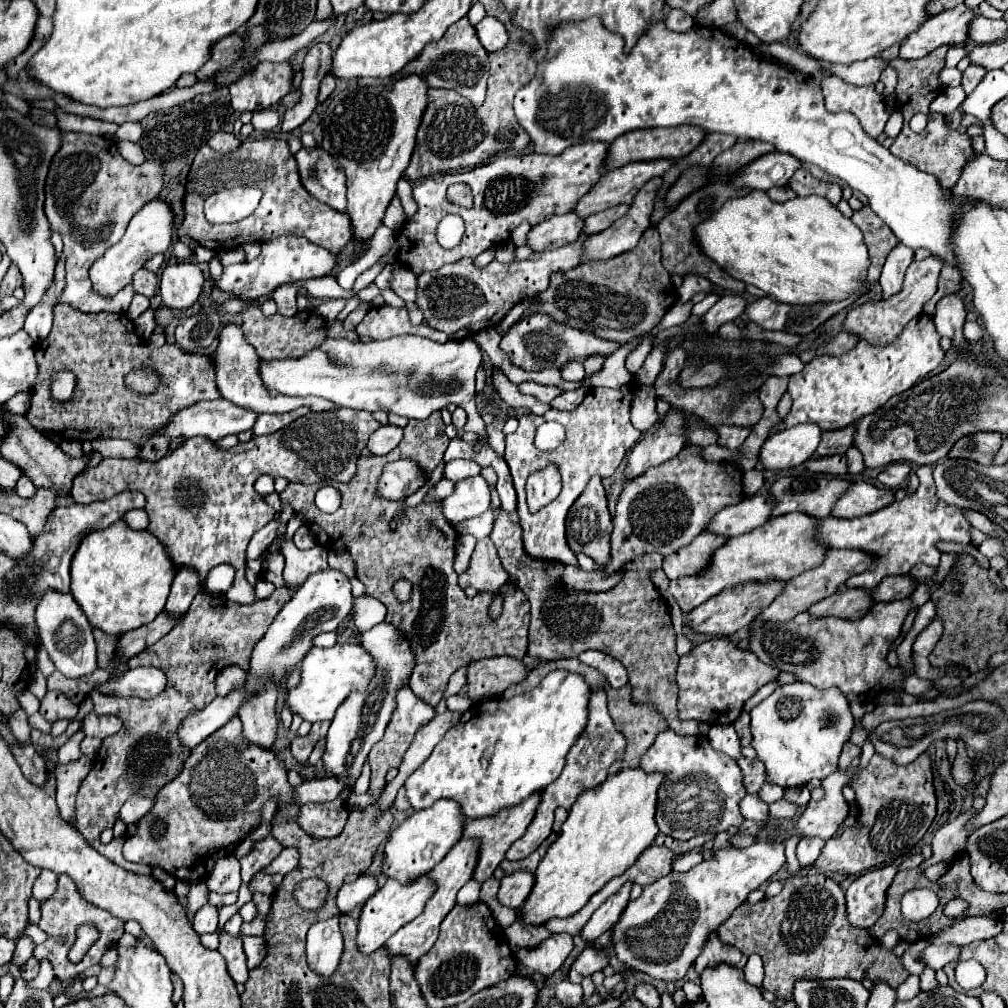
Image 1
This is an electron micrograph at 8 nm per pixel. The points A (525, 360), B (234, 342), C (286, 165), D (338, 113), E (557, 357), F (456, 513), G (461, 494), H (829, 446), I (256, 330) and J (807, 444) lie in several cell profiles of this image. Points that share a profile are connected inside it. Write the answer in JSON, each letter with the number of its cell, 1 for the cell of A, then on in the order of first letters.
{"A":1,"B":2,"C":3,"D":4,"E":1,"F":5,"G":5,"H":6,"I":7,"J":8}

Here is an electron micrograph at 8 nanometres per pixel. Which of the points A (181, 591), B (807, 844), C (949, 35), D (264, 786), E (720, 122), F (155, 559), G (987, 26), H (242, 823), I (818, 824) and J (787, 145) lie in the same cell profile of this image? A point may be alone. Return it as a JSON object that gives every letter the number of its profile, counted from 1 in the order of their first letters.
{"A":1,"B":2,"C":3,"D":4,"E":5,"F":6,"G":7,"H":4,"I":8,"J":5}

